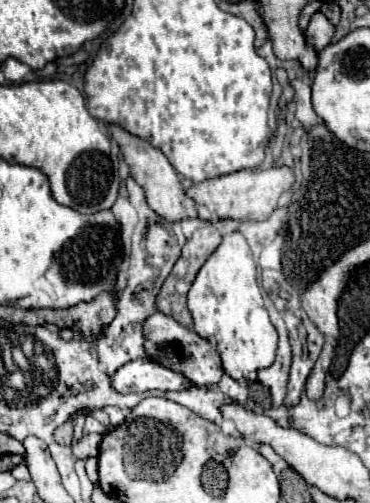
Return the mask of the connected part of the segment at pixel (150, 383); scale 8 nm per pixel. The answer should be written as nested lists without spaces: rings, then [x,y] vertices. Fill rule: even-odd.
[[[148,359],[130,361],[112,375],[112,389],[118,393],[144,393],[150,389],[178,391],[190,385],[192,383],[186,377],[180,377],[180,373],[172,373]]]

